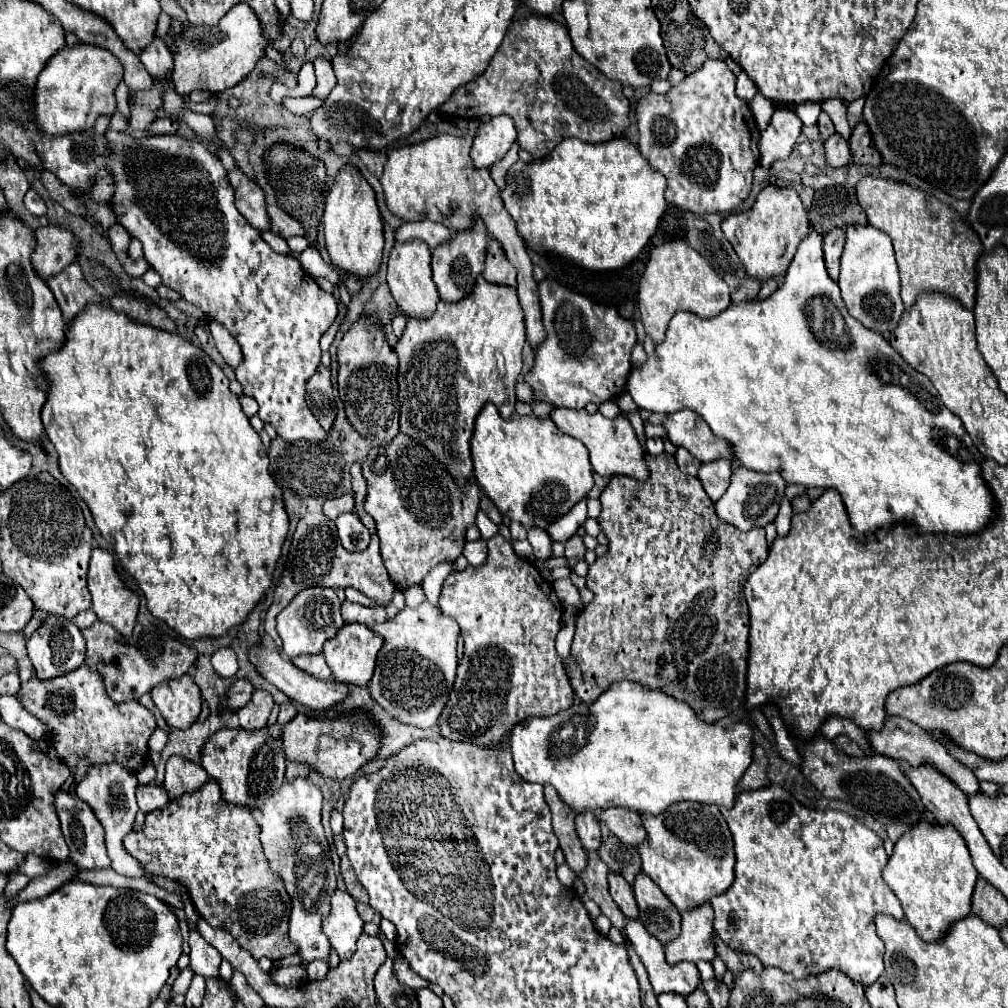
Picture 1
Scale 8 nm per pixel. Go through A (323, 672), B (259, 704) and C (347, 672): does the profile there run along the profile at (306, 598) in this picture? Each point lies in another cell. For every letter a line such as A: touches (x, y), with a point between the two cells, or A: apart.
A: touches (306, 654)
B: apart
C: touches (331, 638)

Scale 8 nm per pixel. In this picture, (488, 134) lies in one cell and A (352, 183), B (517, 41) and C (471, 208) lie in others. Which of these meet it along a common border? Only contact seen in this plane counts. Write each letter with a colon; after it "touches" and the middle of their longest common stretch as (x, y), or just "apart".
A: apart
B: touches (512, 121)
C: touches (472, 160)

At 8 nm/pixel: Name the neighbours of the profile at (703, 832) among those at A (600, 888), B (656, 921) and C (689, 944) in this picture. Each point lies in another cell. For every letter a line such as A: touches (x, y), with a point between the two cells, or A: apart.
A: apart
B: touches (661, 890)
C: touches (694, 906)

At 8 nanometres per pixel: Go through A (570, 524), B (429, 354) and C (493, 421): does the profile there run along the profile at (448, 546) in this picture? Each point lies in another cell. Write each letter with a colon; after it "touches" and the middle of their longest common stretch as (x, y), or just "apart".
A: apart
B: touches (435, 458)
C: touches (477, 484)

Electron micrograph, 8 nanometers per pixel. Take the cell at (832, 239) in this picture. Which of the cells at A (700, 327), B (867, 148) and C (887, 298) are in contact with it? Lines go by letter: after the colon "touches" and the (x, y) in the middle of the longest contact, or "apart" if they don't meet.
A: touches (824, 260)
B: apart
C: touches (841, 254)

